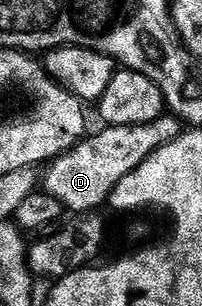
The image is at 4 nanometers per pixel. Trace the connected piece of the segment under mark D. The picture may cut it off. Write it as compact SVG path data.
M165 115L154 119L154 123L118 127L109 125L101 128L101 133L93 132L79 141L73 149L53 160L48 174L43 174L42 189L49 198L58 200L69 214L81 215L99 210L99 205L109 204L114 187L130 175L142 163L154 155L166 143L178 139L182 132L180 118Z

